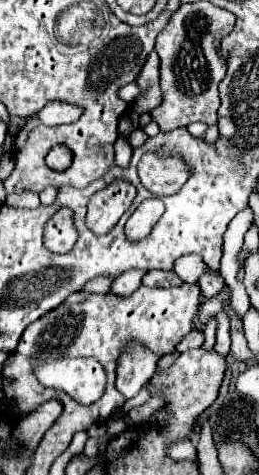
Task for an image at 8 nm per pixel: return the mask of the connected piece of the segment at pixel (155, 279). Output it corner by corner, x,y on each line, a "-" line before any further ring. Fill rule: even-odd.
149,271
143,277
143,285
149,285
149,287
175,287
181,283
183,281
177,277
175,271

